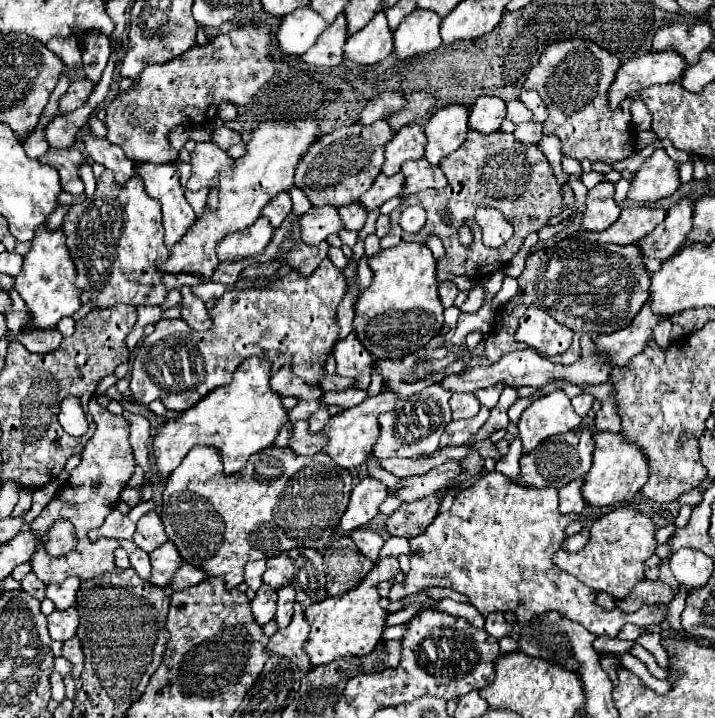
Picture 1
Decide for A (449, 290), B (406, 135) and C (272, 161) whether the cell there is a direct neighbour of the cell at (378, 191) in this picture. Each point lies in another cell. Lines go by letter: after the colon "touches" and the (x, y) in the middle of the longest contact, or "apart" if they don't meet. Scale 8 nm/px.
A: apart
B: touches (389, 175)
C: apart

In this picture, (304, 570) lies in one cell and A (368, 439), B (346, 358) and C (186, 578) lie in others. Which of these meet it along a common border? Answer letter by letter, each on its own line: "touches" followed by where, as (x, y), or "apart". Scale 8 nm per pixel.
A: apart
B: apart
C: apart

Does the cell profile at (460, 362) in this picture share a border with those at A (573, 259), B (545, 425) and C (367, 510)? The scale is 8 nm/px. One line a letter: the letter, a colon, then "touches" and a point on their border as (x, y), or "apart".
A: touches (495, 318)
B: apart
C: apart

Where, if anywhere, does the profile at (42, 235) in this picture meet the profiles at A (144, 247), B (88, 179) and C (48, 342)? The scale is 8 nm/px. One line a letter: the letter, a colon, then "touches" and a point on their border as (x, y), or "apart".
A: touches (73, 264)
B: apart
C: touches (38, 329)

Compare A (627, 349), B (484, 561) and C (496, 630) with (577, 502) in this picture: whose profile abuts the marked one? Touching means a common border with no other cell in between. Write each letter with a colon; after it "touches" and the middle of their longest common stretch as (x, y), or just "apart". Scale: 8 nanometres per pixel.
A: apart
B: touches (559, 507)
C: apart

